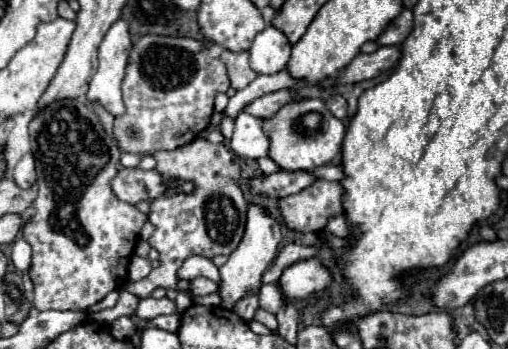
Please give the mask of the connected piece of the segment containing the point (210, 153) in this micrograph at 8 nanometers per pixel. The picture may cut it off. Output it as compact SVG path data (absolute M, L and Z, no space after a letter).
M196 138L182 148L156 152L154 158L158 162L156 170L160 174L192 180L196 184L196 192L186 196L168 190L164 198L150 202L152 210L148 214L148 220L156 226L156 232L148 238L148 244L160 252L160 266L154 268L146 278L126 284L126 288L140 298L148 298L150 292L158 286L176 288L176 272L192 254L208 258L214 258L218 254L232 254L244 236L248 212L248 204L236 182L240 176L240 166L234 164L234 156L224 144L210 144L204 138Z

